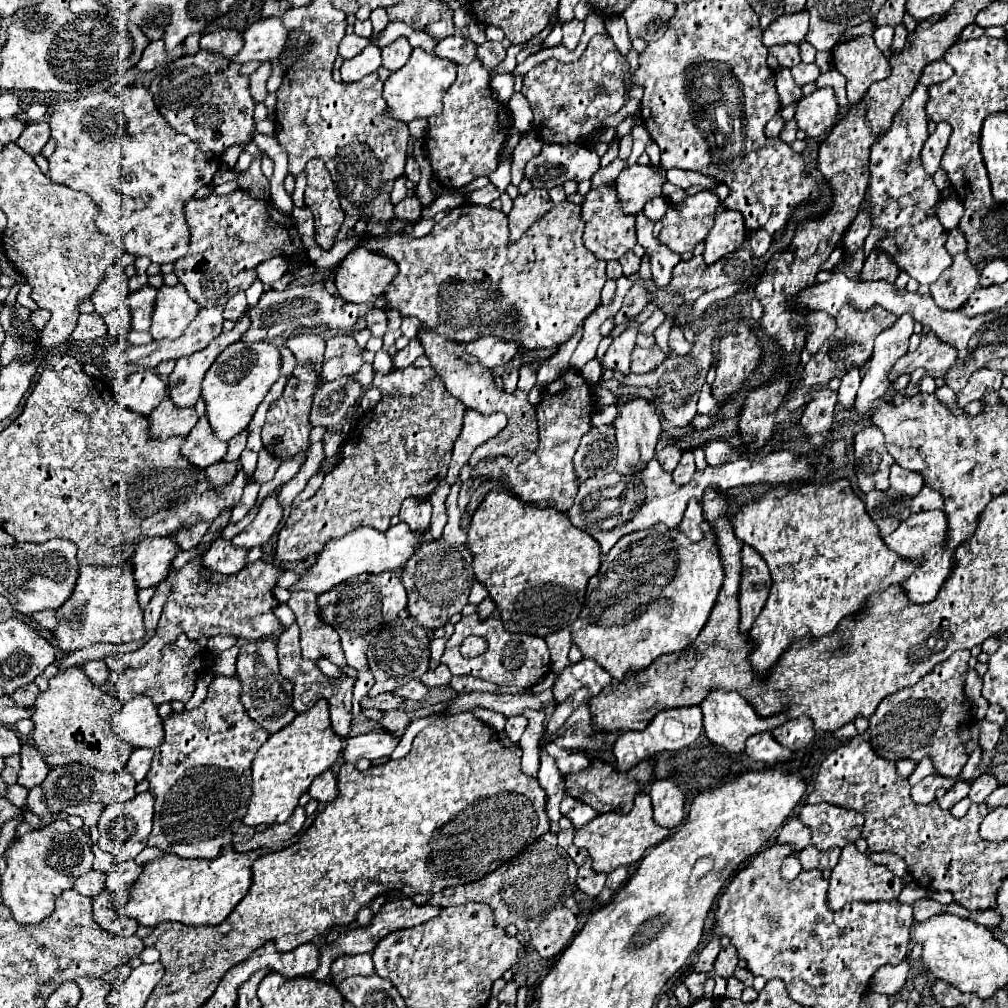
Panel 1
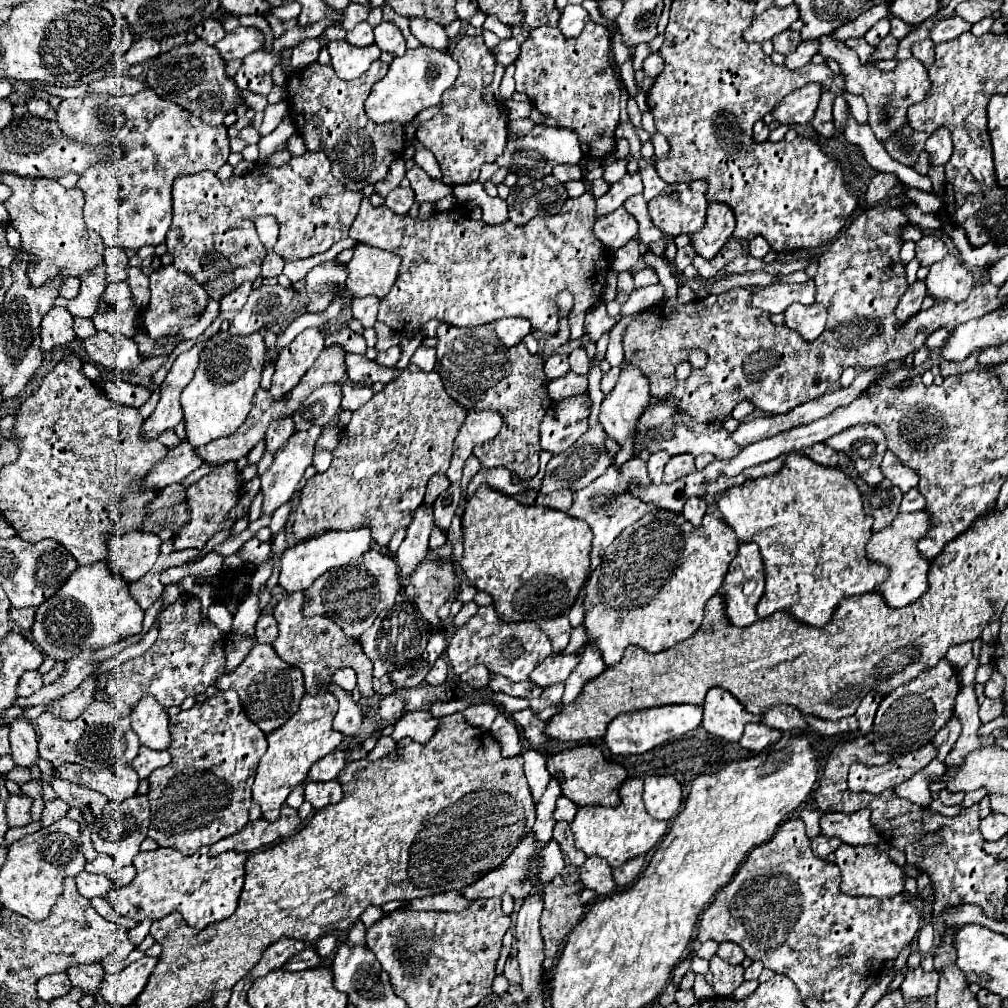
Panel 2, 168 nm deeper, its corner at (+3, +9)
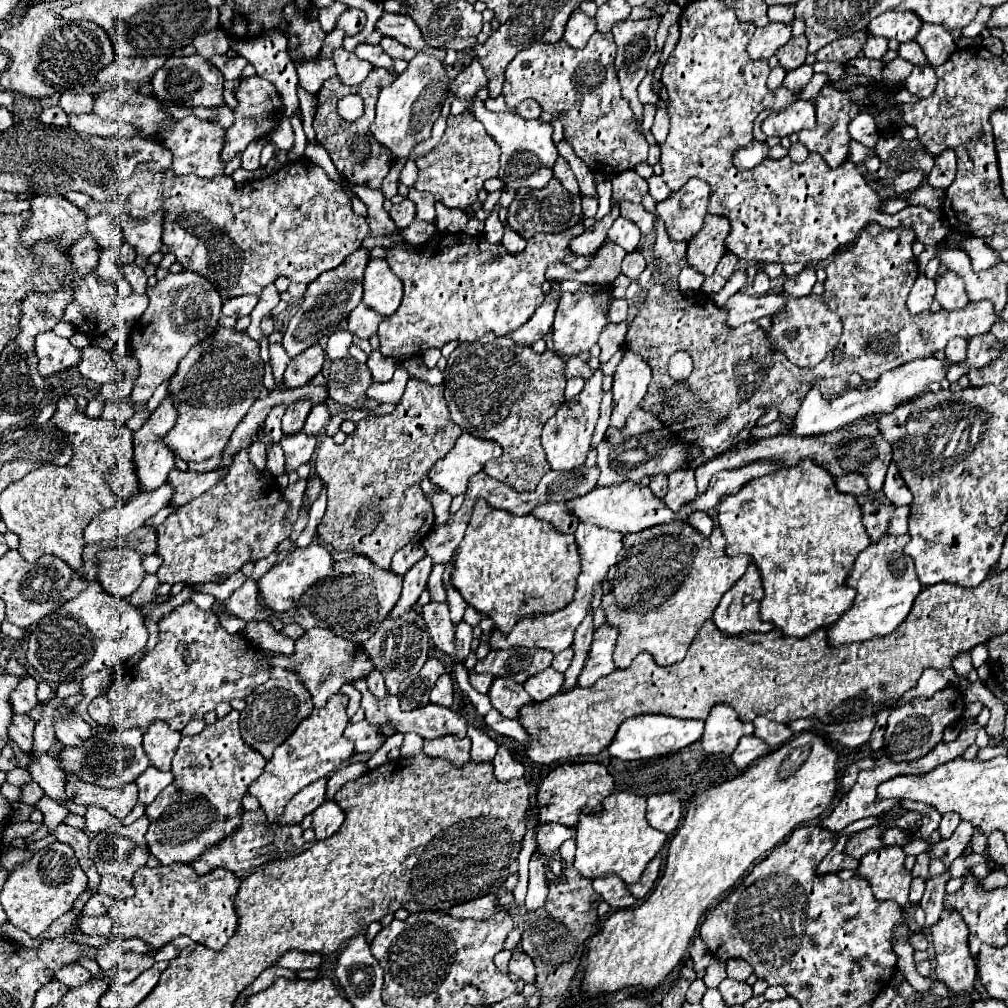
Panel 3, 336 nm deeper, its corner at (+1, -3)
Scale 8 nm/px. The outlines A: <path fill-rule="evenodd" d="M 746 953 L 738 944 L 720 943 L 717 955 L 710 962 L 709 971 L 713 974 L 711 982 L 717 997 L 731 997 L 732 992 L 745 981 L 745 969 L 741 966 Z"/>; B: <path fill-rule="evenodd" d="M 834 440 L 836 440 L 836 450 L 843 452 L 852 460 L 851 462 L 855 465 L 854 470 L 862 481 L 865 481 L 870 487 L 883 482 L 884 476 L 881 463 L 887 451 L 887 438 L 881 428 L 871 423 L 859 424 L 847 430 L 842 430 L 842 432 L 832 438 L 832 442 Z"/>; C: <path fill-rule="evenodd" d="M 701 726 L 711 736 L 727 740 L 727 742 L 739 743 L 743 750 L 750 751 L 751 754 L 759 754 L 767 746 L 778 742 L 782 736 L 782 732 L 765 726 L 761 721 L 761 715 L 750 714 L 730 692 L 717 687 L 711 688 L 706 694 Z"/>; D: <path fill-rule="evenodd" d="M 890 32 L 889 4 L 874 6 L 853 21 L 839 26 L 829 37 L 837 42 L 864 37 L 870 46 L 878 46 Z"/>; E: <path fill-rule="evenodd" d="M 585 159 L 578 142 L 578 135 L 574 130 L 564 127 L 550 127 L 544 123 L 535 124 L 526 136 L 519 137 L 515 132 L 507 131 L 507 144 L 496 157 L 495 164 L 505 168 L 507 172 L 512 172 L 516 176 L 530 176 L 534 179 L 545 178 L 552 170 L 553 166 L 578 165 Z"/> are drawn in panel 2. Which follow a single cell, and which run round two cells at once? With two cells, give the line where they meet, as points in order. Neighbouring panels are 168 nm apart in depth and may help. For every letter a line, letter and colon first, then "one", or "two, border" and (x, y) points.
A: two, border (716, 955), (723, 961), (740, 965)
B: one
C: two, border (761, 721), (747, 723), (743, 727), (739, 742)
D: two, border (888, 17), (881, 17), (862, 36)
E: one

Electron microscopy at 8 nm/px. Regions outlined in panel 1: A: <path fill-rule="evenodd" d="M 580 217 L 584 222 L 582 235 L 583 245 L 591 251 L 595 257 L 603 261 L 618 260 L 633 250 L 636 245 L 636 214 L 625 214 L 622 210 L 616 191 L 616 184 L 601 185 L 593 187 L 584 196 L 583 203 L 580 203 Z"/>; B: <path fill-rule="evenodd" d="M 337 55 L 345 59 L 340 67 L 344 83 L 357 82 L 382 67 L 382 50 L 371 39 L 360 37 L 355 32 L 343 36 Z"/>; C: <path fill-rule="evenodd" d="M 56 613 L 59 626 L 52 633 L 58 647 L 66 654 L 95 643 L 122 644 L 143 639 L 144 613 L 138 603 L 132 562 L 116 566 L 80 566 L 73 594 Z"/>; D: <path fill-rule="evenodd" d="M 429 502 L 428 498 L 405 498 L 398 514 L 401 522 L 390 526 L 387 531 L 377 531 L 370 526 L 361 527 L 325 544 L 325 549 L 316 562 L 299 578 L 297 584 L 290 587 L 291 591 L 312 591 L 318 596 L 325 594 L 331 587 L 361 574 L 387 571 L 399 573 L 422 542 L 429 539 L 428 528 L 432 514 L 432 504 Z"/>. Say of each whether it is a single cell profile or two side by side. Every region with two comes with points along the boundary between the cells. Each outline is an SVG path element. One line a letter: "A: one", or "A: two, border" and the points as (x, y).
A: one
B: two, border (371, 42), (359, 53), (345, 60)
C: one
D: two, border (401, 522), (404, 522), (412, 530), (427, 530)

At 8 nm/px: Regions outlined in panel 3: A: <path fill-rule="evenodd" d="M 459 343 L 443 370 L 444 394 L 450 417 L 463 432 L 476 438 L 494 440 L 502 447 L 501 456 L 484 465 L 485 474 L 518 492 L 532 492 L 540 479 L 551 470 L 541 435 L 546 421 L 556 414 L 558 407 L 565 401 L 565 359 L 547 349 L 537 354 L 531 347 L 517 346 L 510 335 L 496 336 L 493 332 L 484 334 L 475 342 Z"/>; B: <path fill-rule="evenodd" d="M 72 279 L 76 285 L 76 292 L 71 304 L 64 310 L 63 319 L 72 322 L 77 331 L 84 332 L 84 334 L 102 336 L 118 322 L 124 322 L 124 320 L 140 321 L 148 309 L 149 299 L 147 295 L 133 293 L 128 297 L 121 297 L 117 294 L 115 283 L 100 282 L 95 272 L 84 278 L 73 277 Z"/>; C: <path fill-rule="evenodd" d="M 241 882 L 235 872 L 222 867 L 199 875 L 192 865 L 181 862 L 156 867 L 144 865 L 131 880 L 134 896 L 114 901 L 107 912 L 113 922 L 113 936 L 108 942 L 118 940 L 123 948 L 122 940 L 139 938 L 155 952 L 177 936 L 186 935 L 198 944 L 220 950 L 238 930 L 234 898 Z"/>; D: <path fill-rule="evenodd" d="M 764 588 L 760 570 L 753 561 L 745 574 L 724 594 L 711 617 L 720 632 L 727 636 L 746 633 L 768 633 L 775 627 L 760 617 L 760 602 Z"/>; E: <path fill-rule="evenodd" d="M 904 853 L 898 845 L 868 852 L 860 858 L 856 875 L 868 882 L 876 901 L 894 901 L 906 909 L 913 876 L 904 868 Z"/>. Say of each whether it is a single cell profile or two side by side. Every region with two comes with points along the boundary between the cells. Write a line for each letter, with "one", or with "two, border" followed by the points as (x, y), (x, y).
A: one
B: one
C: one
D: one
E: one

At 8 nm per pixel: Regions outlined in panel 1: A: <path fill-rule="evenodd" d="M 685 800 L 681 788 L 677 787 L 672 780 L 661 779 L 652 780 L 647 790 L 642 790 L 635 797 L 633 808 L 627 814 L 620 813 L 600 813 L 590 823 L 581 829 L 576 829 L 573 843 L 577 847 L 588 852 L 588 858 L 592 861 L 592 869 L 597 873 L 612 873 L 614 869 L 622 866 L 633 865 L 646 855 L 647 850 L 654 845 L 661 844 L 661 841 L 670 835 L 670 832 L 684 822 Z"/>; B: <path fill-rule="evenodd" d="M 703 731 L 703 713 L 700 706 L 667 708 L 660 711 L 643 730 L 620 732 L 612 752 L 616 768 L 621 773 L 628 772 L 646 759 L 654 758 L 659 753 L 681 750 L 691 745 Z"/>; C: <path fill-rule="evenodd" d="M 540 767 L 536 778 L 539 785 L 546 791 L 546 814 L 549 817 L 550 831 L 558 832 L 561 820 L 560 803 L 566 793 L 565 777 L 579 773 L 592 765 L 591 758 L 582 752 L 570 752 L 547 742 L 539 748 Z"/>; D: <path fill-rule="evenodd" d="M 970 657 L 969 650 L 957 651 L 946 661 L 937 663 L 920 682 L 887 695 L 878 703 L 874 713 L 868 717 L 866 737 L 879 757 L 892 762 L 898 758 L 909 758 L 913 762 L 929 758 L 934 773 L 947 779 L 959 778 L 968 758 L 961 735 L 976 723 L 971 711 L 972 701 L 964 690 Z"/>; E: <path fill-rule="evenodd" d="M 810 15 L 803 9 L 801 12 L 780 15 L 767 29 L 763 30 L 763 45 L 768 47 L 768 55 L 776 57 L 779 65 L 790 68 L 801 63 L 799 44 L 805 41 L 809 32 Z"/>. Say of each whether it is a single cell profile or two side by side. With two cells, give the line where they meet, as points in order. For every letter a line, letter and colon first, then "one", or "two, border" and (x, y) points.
A: two, border (647, 790), (651, 801), (652, 819), (670, 831)
B: one
C: two, border (545, 745), (545, 750), (552, 756), (556, 767), (565, 776)
D: one
E: two, border (798, 44), (786, 42), (775, 44), (768, 48)

